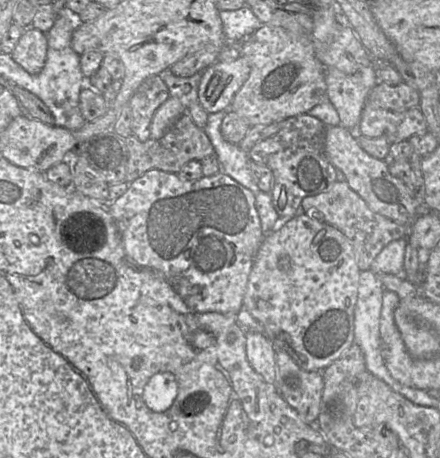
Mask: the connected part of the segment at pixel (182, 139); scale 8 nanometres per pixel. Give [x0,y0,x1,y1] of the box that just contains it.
[125,113,214,183]

